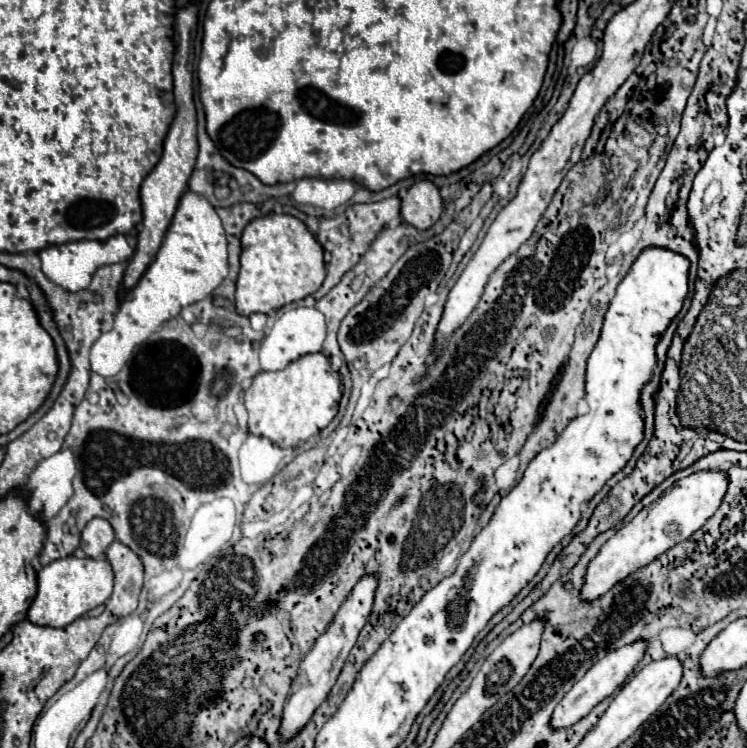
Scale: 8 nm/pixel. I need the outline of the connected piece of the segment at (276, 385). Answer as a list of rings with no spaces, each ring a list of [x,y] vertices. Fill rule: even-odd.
[[[322,353],[304,355],[282,371],[260,371],[244,393],[248,431],[256,437],[268,437],[282,449],[298,447],[334,419],[340,397],[340,375],[330,369],[330,361]]]

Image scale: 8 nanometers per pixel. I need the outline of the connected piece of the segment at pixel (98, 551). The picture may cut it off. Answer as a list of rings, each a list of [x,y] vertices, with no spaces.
[[[92,519],[84,531],[82,531],[82,539],[80,539],[80,549],[86,553],[86,557],[100,557],[108,545],[114,541],[114,529],[106,519]]]

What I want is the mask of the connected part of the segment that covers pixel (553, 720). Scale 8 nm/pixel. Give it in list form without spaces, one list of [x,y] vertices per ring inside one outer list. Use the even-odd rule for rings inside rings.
[[[638,641],[638,643],[626,645],[622,649],[616,649],[616,651],[608,653],[604,659],[600,659],[594,667],[588,669],[588,673],[556,705],[556,709],[554,709],[552,717],[550,717],[550,727],[564,729],[564,727],[576,725],[576,721],[580,721],[582,717],[586,717],[602,699],[610,697],[616,691],[616,687],[620,687],[626,681],[626,677],[634,671],[634,667],[642,659],[642,655],[644,655],[644,643]]]

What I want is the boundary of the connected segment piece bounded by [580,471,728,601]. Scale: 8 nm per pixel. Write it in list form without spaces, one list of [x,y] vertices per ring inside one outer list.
[[[700,471],[682,481],[676,481],[672,489],[664,491],[654,503],[646,505],[630,523],[618,529],[598,551],[598,555],[588,563],[584,575],[584,589],[580,589],[582,601],[596,601],[630,571],[642,569],[662,553],[666,553],[672,545],[688,539],[694,531],[698,531],[708,517],[720,507],[722,497],[726,493],[728,479],[724,471]]]

